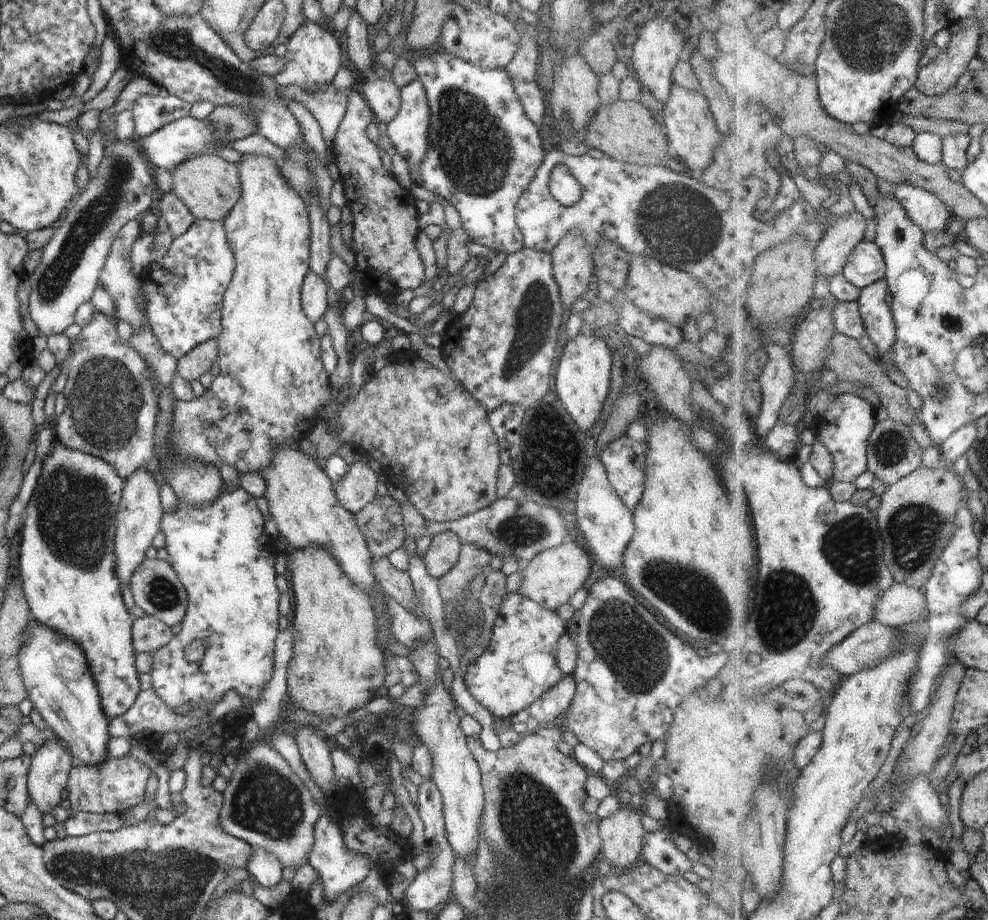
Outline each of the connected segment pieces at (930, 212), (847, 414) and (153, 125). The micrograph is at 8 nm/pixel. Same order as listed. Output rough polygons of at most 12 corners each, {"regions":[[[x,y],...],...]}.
{"regions":[[[910,183],[895,194],[925,231],[948,231],[954,214],[941,197]],[[840,394],[817,420],[817,439],[834,455],[835,480],[869,471],[876,410]],[[172,95],[139,96],[136,137],[188,117],[191,104]]]}

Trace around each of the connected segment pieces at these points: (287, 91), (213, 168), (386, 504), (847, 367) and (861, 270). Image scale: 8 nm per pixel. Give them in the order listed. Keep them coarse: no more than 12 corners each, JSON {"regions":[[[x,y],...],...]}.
{"regions":[[[334,81],[317,89],[287,85],[277,92],[296,100],[320,124],[332,146],[347,109],[346,90]],[[186,159],[170,191],[196,219],[222,221],[240,200],[236,165]],[[383,492],[355,514],[372,557],[406,540],[401,504]],[[836,333],[827,366],[878,393],[890,419],[920,415],[857,338]],[[862,241],[843,273],[864,290],[887,278],[885,254]]]}

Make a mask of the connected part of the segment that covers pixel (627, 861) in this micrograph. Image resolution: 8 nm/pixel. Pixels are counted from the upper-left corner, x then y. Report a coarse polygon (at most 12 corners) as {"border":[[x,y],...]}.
{"border":[[641,811],[600,820],[601,852],[616,870],[642,860]]}

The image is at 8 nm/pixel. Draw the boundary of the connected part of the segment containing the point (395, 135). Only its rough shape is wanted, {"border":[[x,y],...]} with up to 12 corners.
{"border":[[416,79],[401,90],[386,125],[397,153],[414,166],[429,147],[430,107]]}

